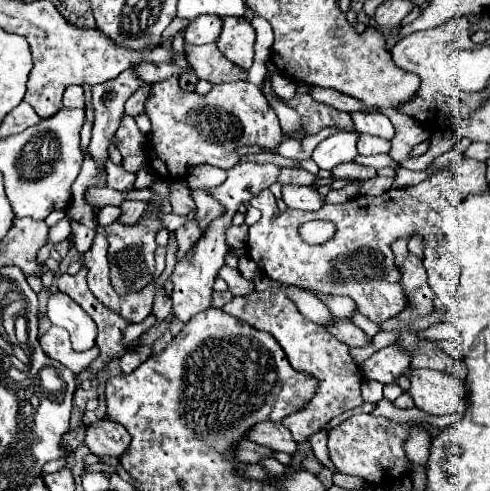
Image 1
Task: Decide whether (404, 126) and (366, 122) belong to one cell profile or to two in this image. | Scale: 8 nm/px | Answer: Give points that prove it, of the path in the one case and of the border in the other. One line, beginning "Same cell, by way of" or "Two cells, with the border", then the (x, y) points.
Two cells, with the border (379, 111), (382, 112), (382, 114), (385, 114), (393, 124), (395, 134), (393, 139), (390, 140)

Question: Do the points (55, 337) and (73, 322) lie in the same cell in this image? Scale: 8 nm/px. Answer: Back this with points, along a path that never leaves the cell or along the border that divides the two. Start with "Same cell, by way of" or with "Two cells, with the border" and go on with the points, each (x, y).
Two cells, with the border (53, 325), (64, 327), (66, 329), (66, 332), (69, 332), (71, 345), (73, 346), (73, 349), (75, 351), (88, 352), (92, 347), (96, 345)

